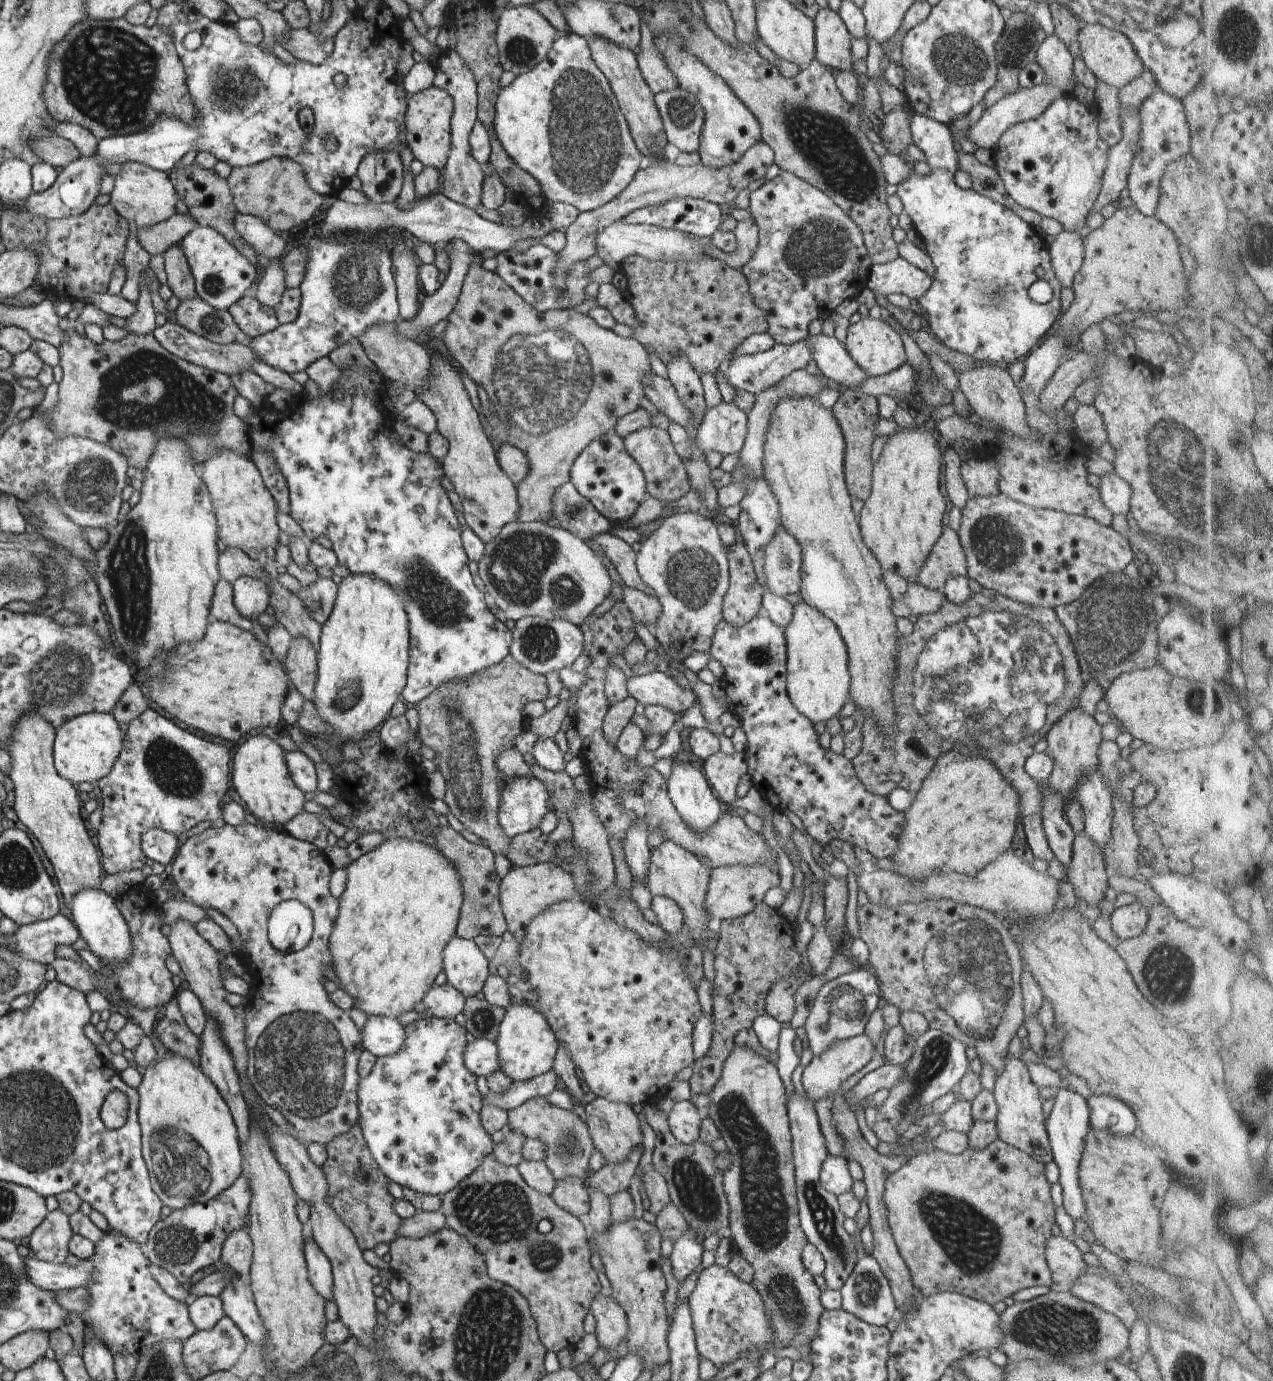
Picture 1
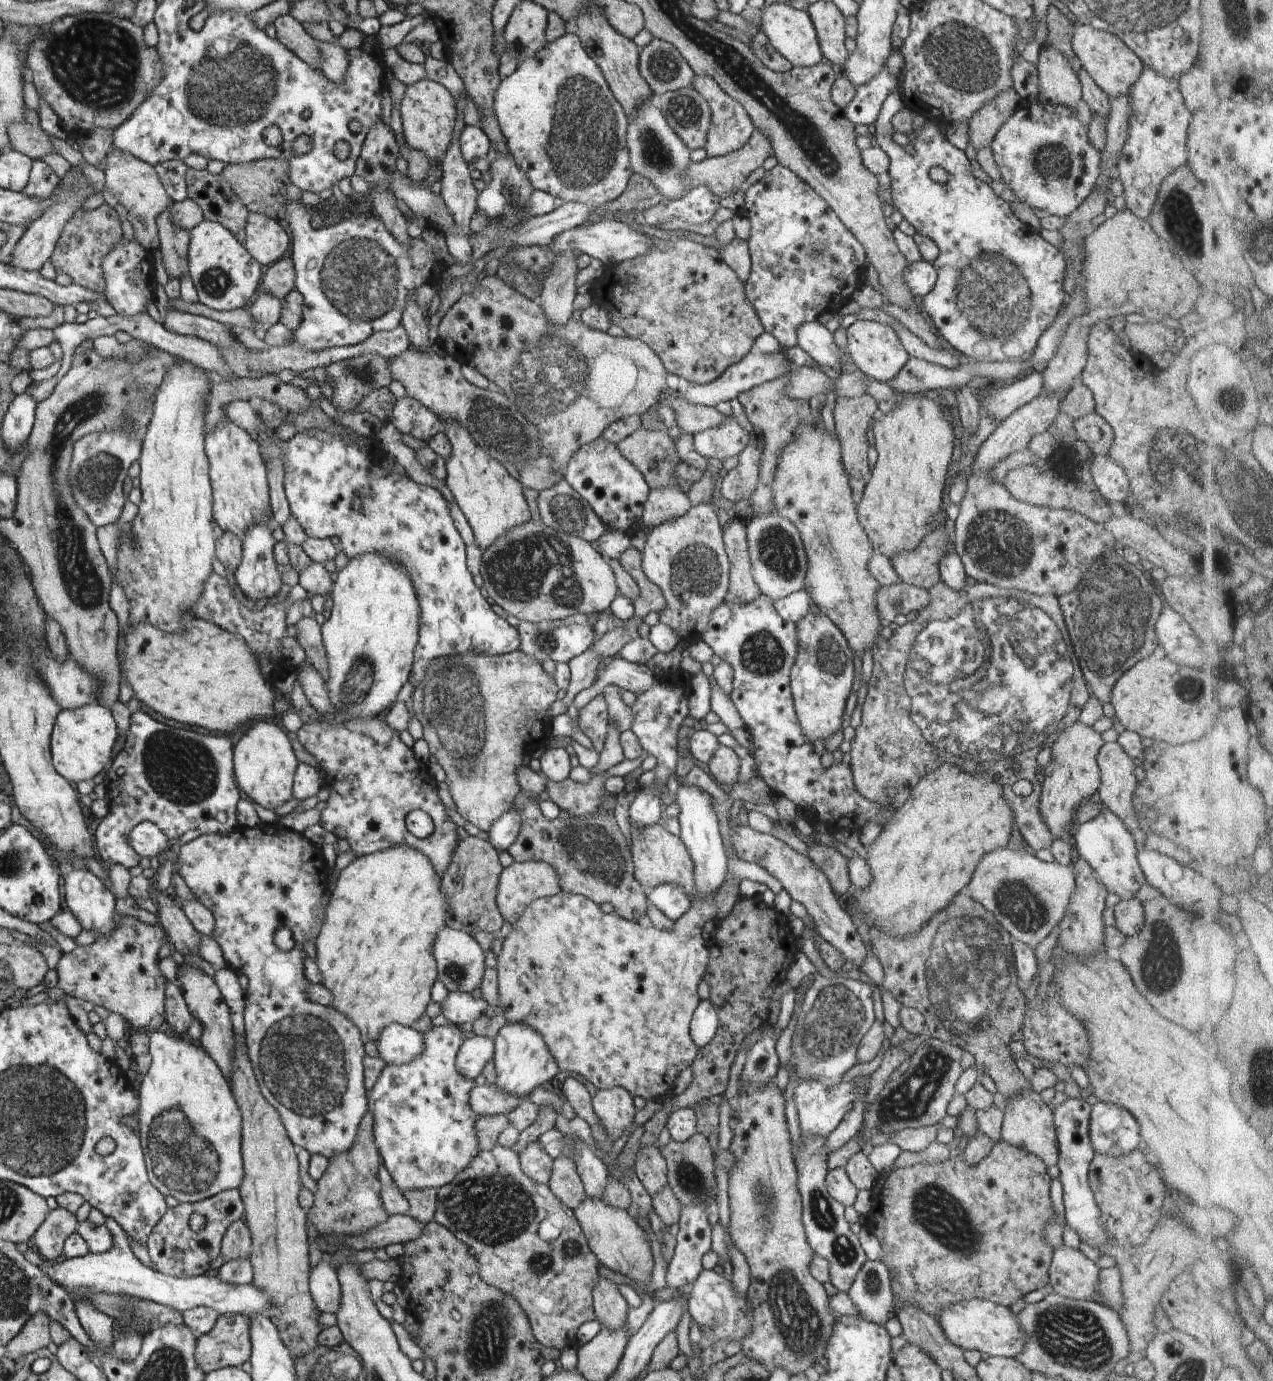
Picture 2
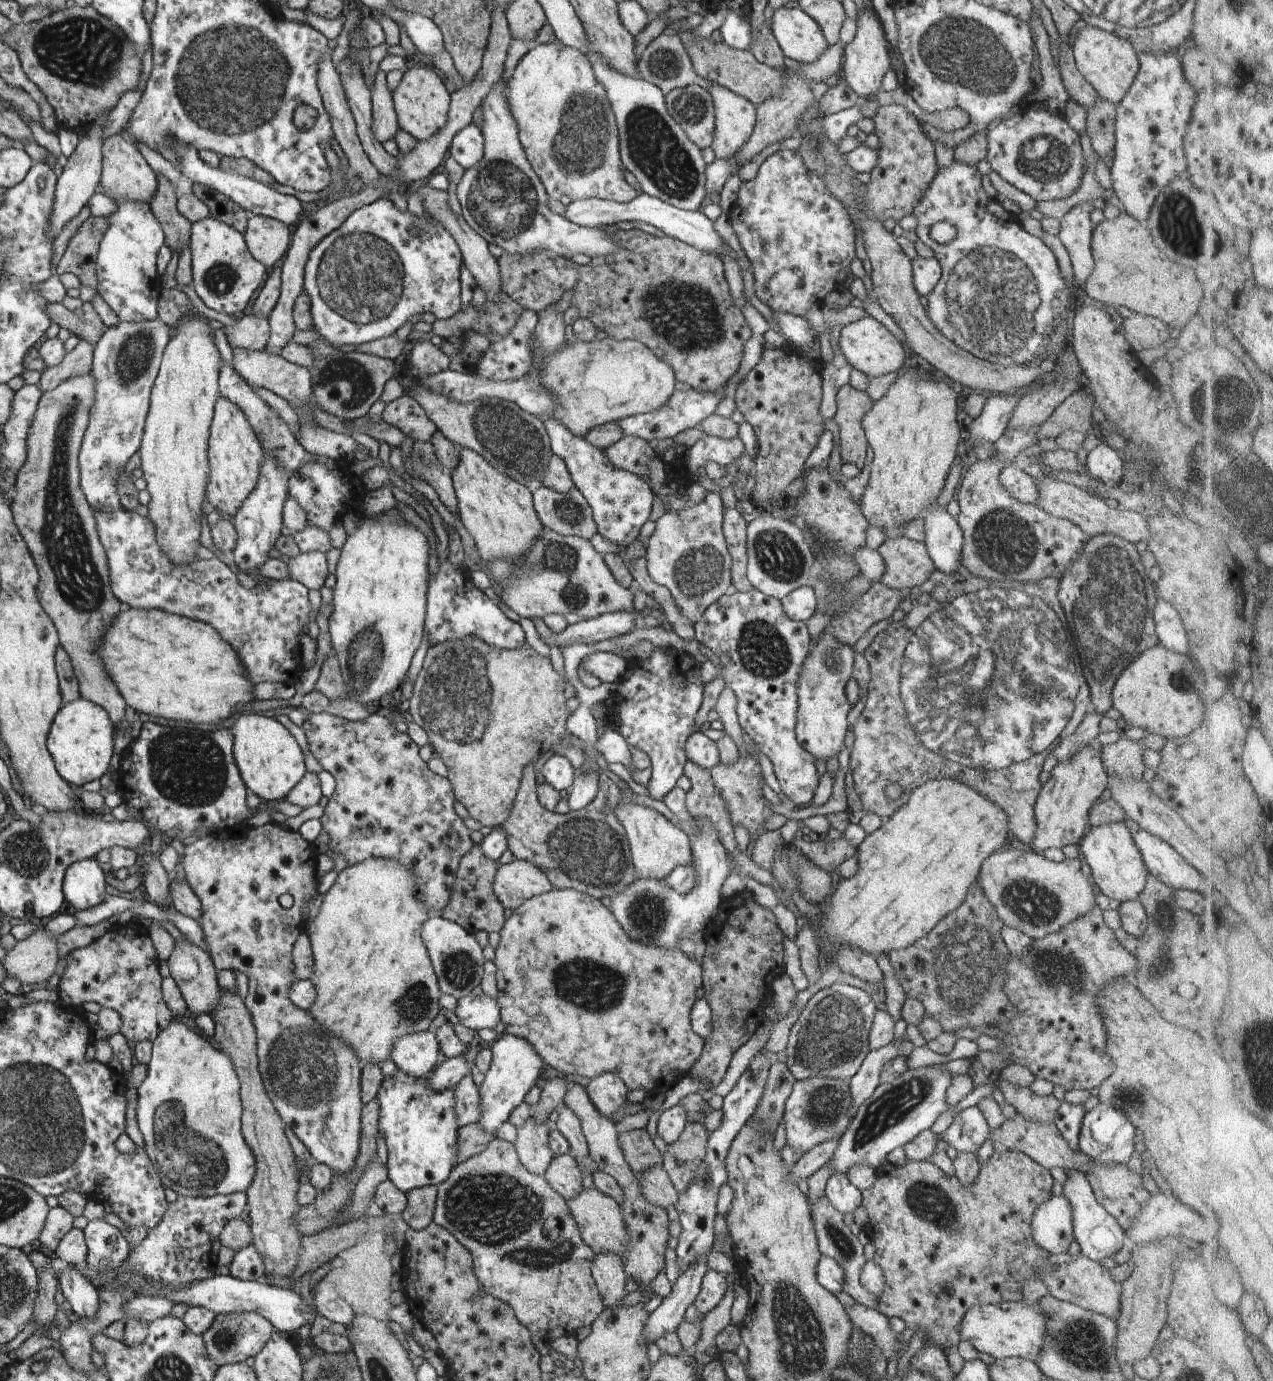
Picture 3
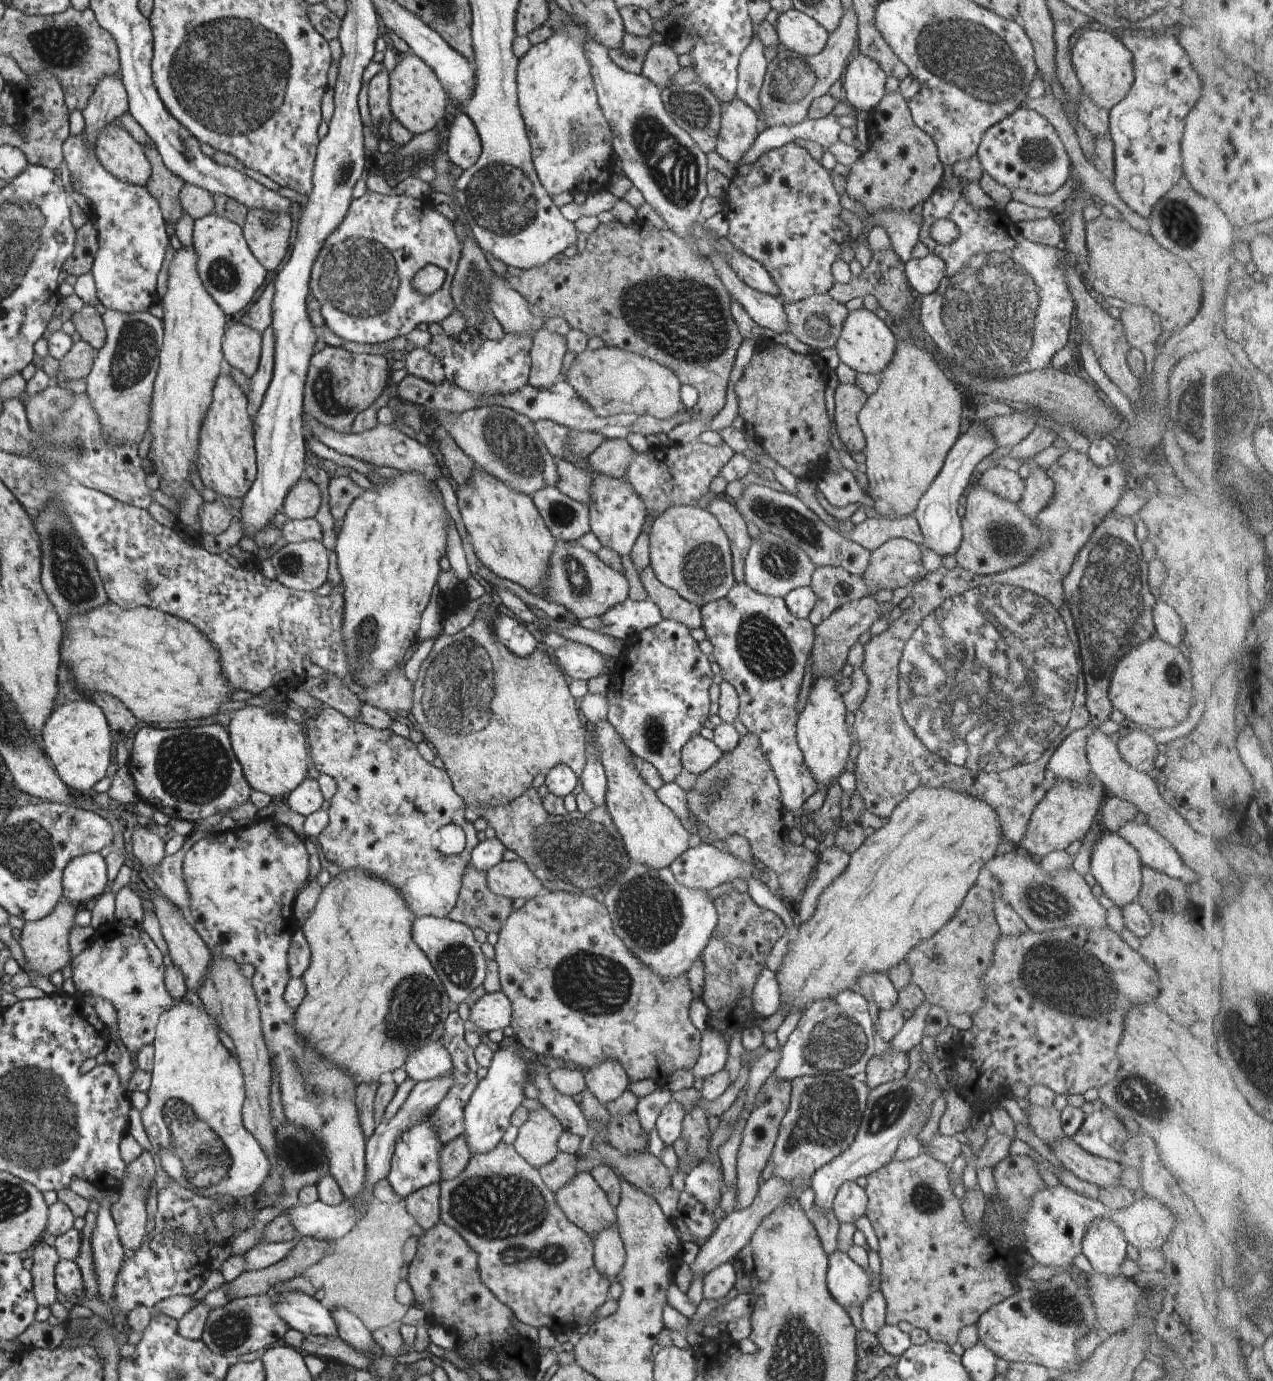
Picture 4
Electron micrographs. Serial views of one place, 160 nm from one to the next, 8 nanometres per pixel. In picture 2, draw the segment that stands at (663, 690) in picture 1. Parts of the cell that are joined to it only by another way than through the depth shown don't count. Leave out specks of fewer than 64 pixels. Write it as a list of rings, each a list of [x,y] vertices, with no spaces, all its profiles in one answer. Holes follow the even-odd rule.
[[[618,657],[613,658],[602,669],[600,676],[588,688],[581,690],[574,698],[574,705],[581,710],[596,696],[602,695],[608,686],[616,686],[630,692],[646,692],[659,680],[648,666],[630,663]]]

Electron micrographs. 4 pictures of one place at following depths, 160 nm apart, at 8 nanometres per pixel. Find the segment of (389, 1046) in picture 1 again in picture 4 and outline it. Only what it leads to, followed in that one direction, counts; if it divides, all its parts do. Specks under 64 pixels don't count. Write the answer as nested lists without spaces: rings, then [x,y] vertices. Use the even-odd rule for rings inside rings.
[[[434,1042],[406,1055],[403,1069],[407,1076],[417,1081],[427,1081],[445,1075],[453,1062],[442,1042]]]

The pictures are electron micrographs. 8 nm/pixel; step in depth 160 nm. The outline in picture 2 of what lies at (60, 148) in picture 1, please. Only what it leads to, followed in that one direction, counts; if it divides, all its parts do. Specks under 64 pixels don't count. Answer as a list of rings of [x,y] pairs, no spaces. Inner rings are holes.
[[[12,122],[7,134],[11,149],[24,153],[33,161],[55,152],[49,136],[38,123]]]

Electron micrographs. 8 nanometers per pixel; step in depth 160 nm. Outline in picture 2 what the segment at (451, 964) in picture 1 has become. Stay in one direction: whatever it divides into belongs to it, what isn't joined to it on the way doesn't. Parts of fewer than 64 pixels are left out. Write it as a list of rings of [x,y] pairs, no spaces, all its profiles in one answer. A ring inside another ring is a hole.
[[[447,925],[436,934],[432,954],[437,964],[438,981],[440,981],[449,992],[461,991],[472,993],[481,986],[485,966],[485,951],[474,937],[461,930],[454,930]]]

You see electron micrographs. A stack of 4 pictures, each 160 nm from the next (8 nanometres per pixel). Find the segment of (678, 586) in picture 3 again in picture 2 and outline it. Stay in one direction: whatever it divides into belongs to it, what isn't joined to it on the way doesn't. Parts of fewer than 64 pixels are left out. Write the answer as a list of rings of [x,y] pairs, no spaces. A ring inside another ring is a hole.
[[[714,502],[698,504],[686,515],[662,522],[647,536],[641,553],[642,570],[666,598],[661,621],[674,630],[679,640],[698,641],[706,630],[710,614],[724,601],[730,584],[730,560]]]

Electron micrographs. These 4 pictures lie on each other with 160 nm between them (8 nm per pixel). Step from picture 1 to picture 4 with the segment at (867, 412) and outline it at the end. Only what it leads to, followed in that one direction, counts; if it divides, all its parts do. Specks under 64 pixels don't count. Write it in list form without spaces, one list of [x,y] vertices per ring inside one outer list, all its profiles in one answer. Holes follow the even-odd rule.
[[[842,384],[835,391],[835,422],[837,434],[847,452],[865,450],[866,438],[860,428],[858,413],[866,404],[867,396],[856,384]]]

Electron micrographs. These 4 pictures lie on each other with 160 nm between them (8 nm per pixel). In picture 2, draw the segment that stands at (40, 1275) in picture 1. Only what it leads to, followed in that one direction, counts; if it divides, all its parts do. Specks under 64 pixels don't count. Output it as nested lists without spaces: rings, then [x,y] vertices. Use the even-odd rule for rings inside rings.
[[[106,1217],[105,1226],[111,1232],[113,1245],[110,1250],[102,1254],[87,1253],[85,1256],[70,1258],[64,1262],[50,1264],[49,1261],[42,1262],[39,1268],[50,1276],[54,1282],[59,1284],[64,1290],[72,1294],[73,1297],[84,1298],[94,1294],[129,1295],[138,1299],[152,1300],[157,1304],[170,1306],[184,1313],[186,1310],[198,1308],[200,1306],[212,1308],[219,1315],[229,1314],[263,1314],[266,1315],[268,1308],[272,1306],[272,1300],[268,1294],[260,1292],[251,1284],[226,1284],[220,1278],[214,1276],[197,1275],[189,1278],[175,1278],[171,1275],[164,1275],[159,1271],[142,1264],[132,1253],[128,1236],[124,1230],[113,1219]]]

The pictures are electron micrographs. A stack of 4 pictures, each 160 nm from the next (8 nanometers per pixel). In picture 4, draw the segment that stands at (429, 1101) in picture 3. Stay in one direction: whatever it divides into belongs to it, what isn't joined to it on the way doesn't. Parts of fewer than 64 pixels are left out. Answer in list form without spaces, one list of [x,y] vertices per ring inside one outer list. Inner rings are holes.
[[[430,1114],[406,1129],[395,1142],[395,1153],[391,1162],[388,1180],[396,1194],[402,1199],[429,1184],[441,1181],[440,1155],[442,1144],[437,1135],[437,1128],[431,1121]]]

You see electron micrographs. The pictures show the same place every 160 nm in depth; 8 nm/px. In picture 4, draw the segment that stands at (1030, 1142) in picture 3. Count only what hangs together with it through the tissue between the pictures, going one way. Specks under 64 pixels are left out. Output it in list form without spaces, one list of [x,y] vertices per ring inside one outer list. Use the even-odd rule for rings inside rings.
[[[1062,1137],[1058,1139],[1055,1144],[1048,1144],[1053,1153],[1055,1153],[1056,1158],[1060,1160],[1062,1166],[1068,1172],[1072,1172],[1074,1176],[1077,1176],[1080,1180],[1085,1180],[1088,1182],[1093,1182],[1099,1187],[1109,1187],[1112,1185],[1120,1185],[1120,1173],[1125,1167],[1122,1163],[1116,1161],[1109,1161],[1108,1159],[1103,1159],[1089,1152],[1086,1152],[1081,1146],[1078,1146],[1074,1142],[1073,1137]]]

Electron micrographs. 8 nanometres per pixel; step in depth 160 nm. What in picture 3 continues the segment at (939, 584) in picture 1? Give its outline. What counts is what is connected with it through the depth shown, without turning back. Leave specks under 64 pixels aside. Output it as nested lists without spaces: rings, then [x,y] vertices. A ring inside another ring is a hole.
[[[893,535],[878,550],[886,565],[880,581],[887,587],[908,591],[924,584],[936,570],[924,541]]]

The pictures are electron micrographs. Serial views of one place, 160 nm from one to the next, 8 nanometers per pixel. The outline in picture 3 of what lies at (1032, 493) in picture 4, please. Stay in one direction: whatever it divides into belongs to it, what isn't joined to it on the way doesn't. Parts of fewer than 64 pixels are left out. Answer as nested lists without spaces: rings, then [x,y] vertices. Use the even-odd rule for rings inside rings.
[[[1046,478],[1038,480],[1037,488],[1038,498],[1034,503],[1041,506],[1051,515],[1075,522],[1085,533],[1092,537],[1108,533],[1122,537],[1124,540],[1134,544],[1138,544],[1142,540],[1148,542],[1152,538],[1148,528],[1148,521],[1144,516],[1138,516],[1138,514],[1134,514],[1133,510],[1121,506],[1111,508],[1104,499],[1096,497],[1094,493],[1087,489],[1082,489],[1065,481]]]

